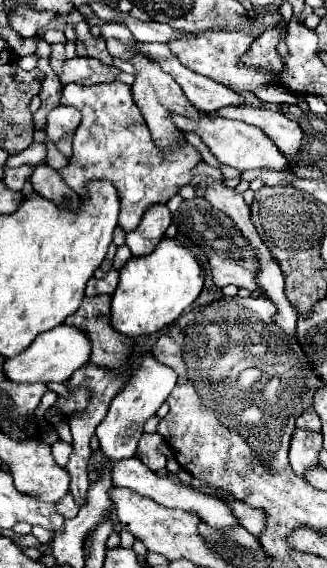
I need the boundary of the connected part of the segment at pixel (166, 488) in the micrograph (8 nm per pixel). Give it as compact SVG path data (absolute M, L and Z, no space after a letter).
M128 458L128 460L120 460L120 462L110 462L112 468L110 468L110 478L112 478L112 484L114 486L120 486L120 488L128 488L128 490L134 490L134 492L140 492L142 496L148 496L152 500L156 500L158 504L162 506L168 506L168 508L180 508L180 510L186 510L186 512L194 512L198 514L206 524L214 526L214 528L230 528L234 524L238 524L238 520L230 514L230 508L214 498L214 496L208 496L208 494L202 494L202 492L196 492L194 488L190 486L180 486L176 480L168 478L168 476L162 476L158 478L148 466L144 466L140 460L136 458Z

